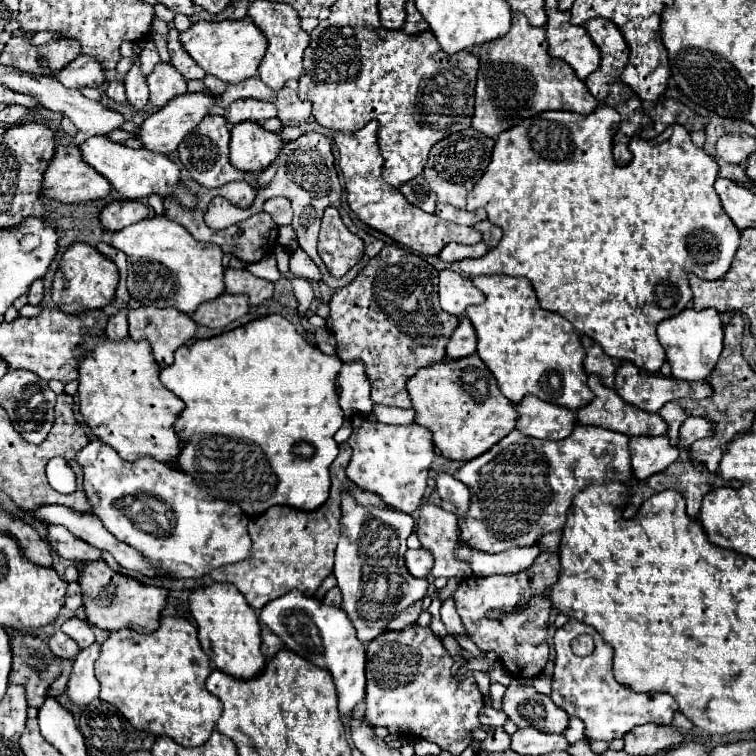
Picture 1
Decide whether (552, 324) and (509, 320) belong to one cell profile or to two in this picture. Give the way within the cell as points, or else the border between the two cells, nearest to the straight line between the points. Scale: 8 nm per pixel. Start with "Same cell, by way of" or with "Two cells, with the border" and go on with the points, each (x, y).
Same cell, by way of (531, 324)

